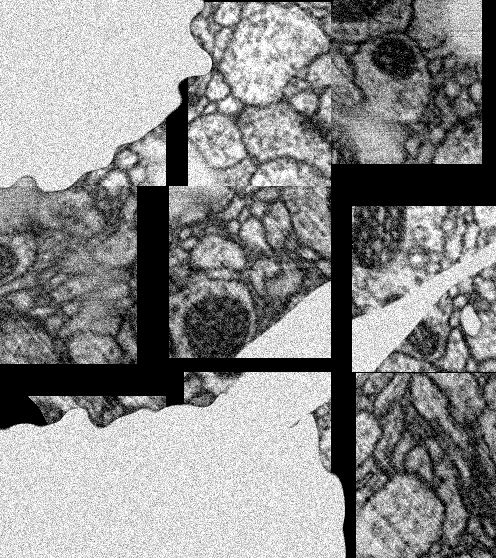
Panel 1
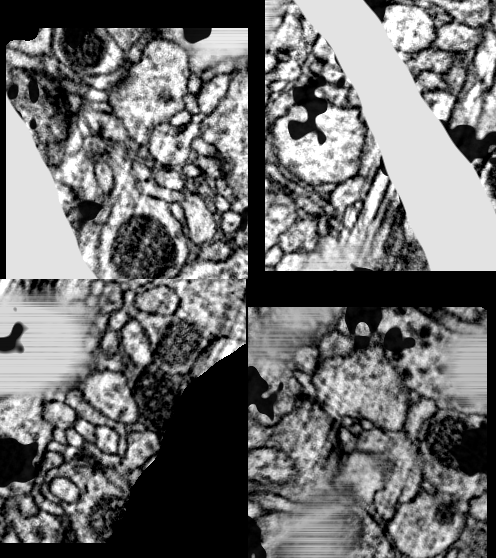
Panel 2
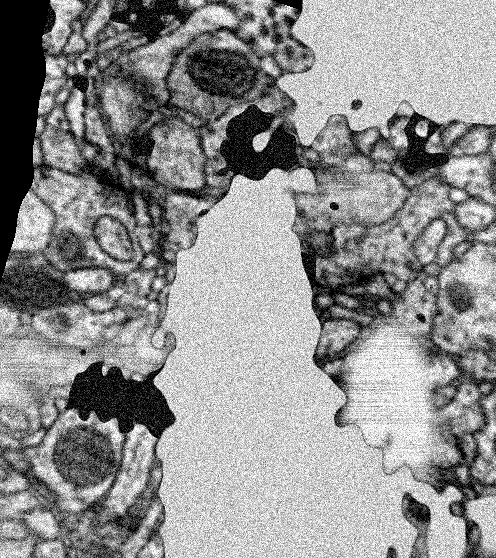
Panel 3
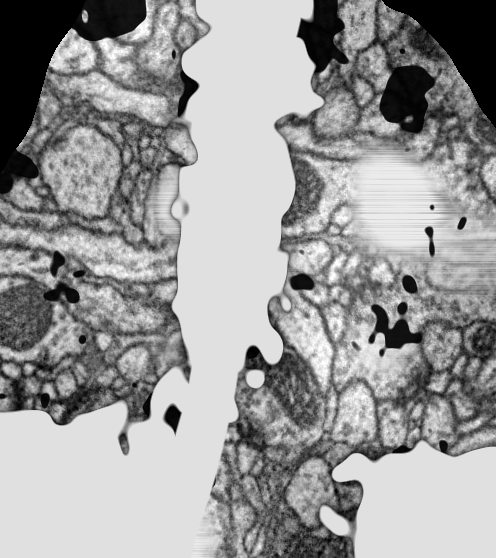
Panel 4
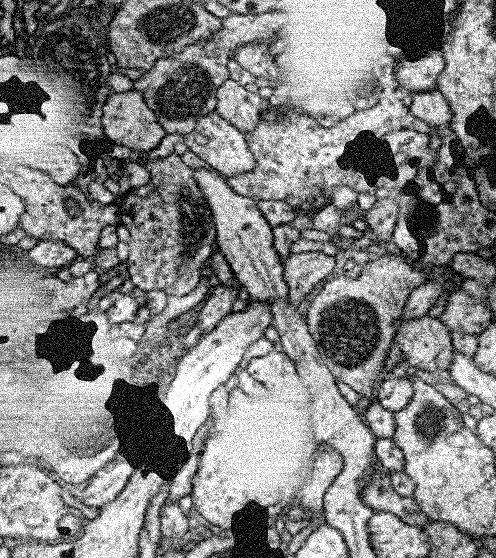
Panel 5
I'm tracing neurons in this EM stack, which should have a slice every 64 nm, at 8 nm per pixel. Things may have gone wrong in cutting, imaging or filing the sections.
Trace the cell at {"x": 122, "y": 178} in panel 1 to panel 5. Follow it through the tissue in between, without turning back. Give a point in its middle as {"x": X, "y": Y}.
{"x": 431, "y": 107}

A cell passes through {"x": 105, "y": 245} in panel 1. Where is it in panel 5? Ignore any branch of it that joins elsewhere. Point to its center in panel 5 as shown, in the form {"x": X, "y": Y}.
{"x": 382, "y": 217}

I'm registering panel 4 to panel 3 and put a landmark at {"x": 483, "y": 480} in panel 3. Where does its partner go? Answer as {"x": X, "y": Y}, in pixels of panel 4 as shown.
{"x": 357, "y": 55}

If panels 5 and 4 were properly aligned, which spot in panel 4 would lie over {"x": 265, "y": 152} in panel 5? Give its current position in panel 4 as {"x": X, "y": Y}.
{"x": 376, "y": 369}

